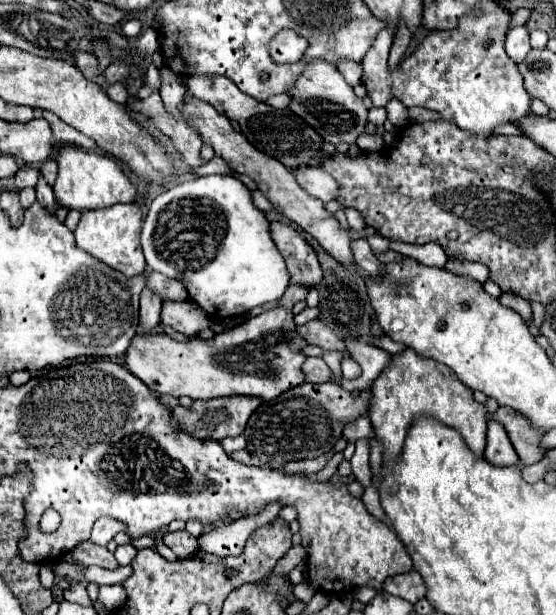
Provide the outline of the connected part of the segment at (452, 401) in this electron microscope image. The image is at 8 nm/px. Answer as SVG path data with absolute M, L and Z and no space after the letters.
M403 349L401 353L391 355L393 361L389 361L389 367L381 371L381 375L371 383L371 399L369 399L369 419L377 431L377 437L385 445L383 459L393 459L401 453L403 439L409 431L409 425L413 417L419 417L423 413L429 413L443 421L445 425L457 429L467 445L477 453L483 455L485 449L485 435L487 435L487 409L485 405L477 403L473 399L473 391L465 387L453 371L449 371L445 365L423 357L415 353L413 349Z

